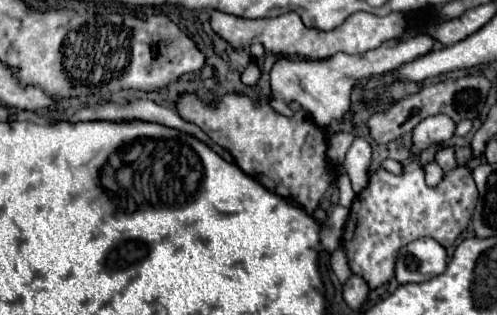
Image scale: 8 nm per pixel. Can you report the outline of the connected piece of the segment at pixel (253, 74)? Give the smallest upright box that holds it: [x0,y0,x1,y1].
[242,61,260,87]

